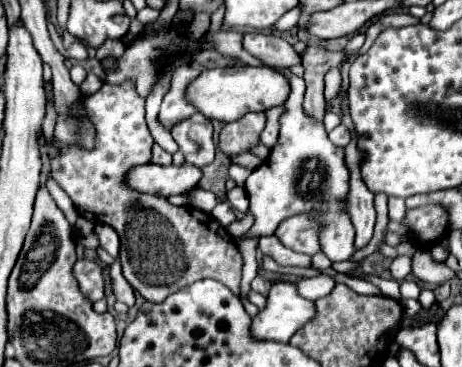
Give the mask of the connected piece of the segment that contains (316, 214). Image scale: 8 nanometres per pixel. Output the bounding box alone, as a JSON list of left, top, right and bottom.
[238,69,356,261]

